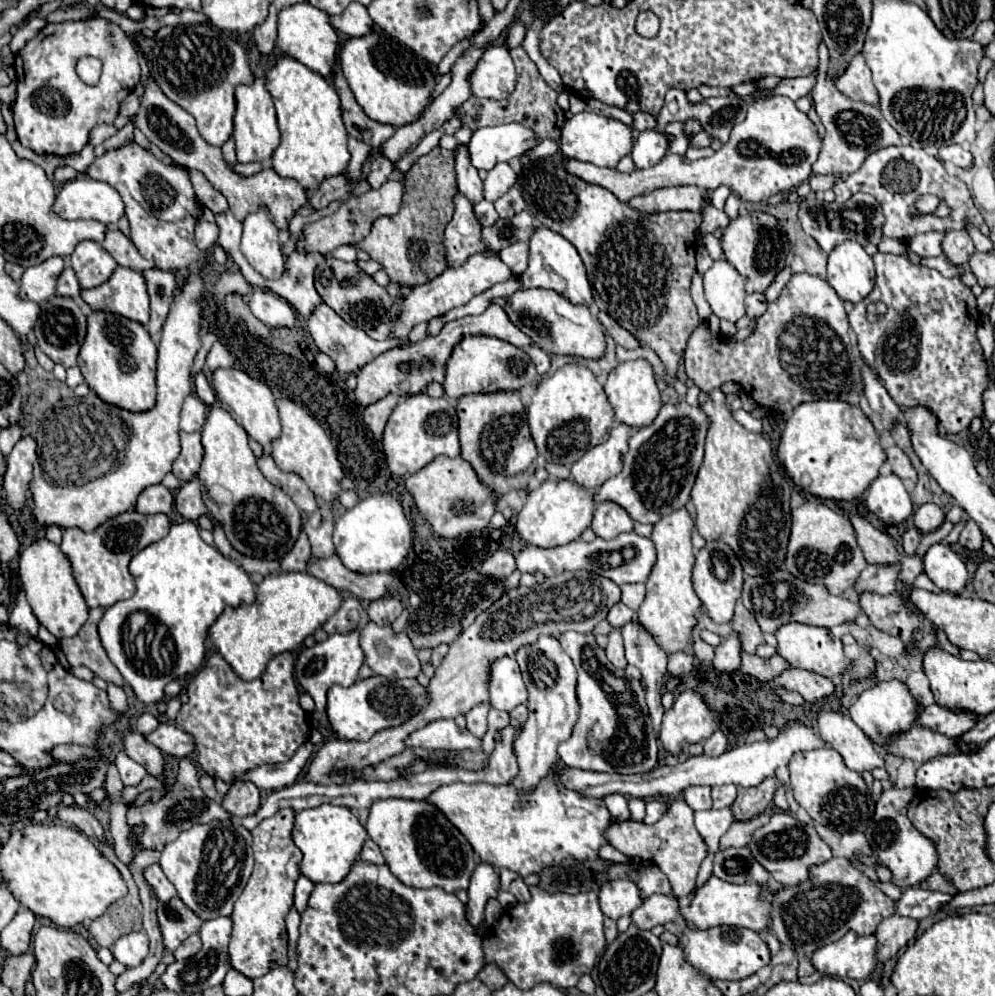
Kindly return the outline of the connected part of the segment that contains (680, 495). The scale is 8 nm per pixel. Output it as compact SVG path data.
M687 402L665 404L649 426L639 428L629 438L623 470L595 492L595 502L613 500L623 506L635 522L643 524L655 524L663 516L683 508L689 502L697 470L703 462L707 426L709 420L699 406L689 406Z

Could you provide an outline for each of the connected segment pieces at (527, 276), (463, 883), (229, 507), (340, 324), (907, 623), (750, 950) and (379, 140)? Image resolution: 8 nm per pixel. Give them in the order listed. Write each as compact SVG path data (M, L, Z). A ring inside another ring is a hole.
M537 226L535 232L531 234L529 268L521 274L521 282L523 282L523 288L551 288L551 290L559 292L561 296L565 296L567 300L571 300L573 304L587 306L593 302L587 272L577 254L577 248L569 240L565 240L561 234L545 228L545 226Z
M383 798L369 808L365 824L371 840L379 844L391 872L411 888L439 886L445 892L467 890L467 878L475 870L475 852L447 816L427 800Z
M213 406L207 412L203 436L203 464L199 480L203 484L203 498L209 510L225 526L225 536L231 546L247 556L263 560L281 560L295 544L301 530L301 512L293 500L275 484L271 484L257 468L257 458L249 448L249 436L245 428L225 408ZM211 490L225 490L229 500L215 502Z
M323 302L311 312L311 316L307 316L307 328L309 328L317 348L321 352L325 352L327 356L331 356L337 364L337 370L345 372L345 374L355 374L365 364L369 364L375 356L379 356L391 348L405 348L409 344L409 340L395 340L395 338L385 340L385 342L373 340L363 330L351 328L345 320L339 320L339 316L335 316L335 312L331 312L331 308L327 308L327 304L323 304Z
M861 592L859 604L869 616L871 624L891 636L901 638L907 648L915 650L915 632L919 630L919 612L899 594L879 596L873 592Z
M731 926L689 930L685 956L691 962L691 966L695 966L697 970L701 970L705 976L713 980L743 980L771 962L769 948L757 932L751 932L747 928L731 928Z
M339 68L333 70L333 86L341 100L341 118L347 128L347 134L357 140L363 140L365 144L369 144L373 148L381 146L387 140L387 134L391 136L395 128L389 124L379 124L363 112L363 108L357 104L353 92Z

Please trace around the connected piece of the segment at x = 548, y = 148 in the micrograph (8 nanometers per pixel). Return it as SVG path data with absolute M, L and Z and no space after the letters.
M541 140L533 150L533 158L543 158L543 156L551 156L559 150L559 142L557 140Z

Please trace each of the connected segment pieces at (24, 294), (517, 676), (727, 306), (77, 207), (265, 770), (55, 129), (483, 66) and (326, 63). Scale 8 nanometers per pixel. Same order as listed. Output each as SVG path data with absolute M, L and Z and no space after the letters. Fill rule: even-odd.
M53 256L43 264L31 266L25 270L21 278L19 296L33 302L43 302L55 294L55 282L65 268L65 260L61 256Z
M499 658L491 664L491 674L489 674L489 704L497 710L505 710L511 712L515 706L525 704L527 702L527 690L525 684L521 680L521 672L519 666L515 662L515 658Z
M715 260L703 274L703 284L713 314L731 322L745 316L745 280L727 260Z
M79 176L63 184L53 204L53 212L69 220L91 218L107 226L115 226L125 214L125 206L119 192L107 182Z
M305 742L295 756L289 762L283 764L275 764L275 766L259 766L255 770L249 770L243 780L251 780L253 784L257 784L261 790L277 790L277 788L285 788L295 784L299 772L305 768L305 764L311 760L313 754L313 744Z
M91 18L79 22L47 24L15 56L17 100L13 104L19 142L37 154L73 156L89 142L89 132L99 124L113 124L121 100L135 90L141 78L137 52L123 30L105 20ZM83 56L95 56L103 62L103 74L97 86L87 86L75 74L75 64Z
M491 46L471 74L471 92L479 98L503 100L515 90L515 66L505 46Z
M309 2L293 4L287 6L279 12L279 36L277 36L277 46L291 58L299 60L307 68L319 72L321 76L331 76L331 66L335 64L335 52L337 52L337 34L333 26L329 24L329 16L311 6Z

